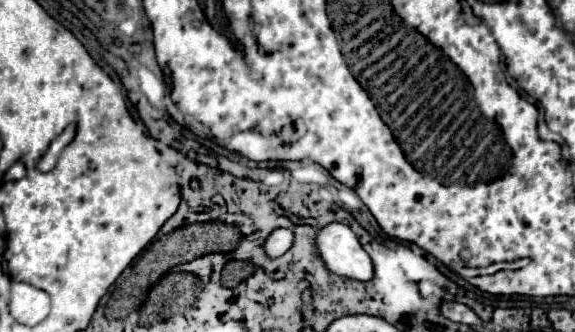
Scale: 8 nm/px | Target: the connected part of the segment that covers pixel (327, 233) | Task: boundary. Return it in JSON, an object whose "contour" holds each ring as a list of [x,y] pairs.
{"contour":[[[328,224],[316,236],[318,256],[326,268],[372,268],[372,260],[346,224]]]}

